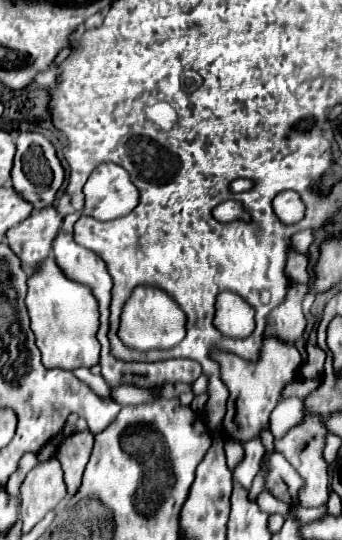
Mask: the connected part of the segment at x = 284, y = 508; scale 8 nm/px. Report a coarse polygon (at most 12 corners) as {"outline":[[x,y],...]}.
{"outline":[[270,491],[258,495],[258,505],[268,515],[288,513],[288,503],[282,503]]}

